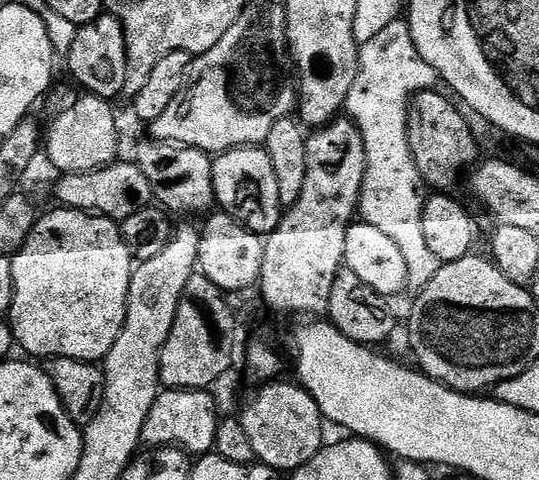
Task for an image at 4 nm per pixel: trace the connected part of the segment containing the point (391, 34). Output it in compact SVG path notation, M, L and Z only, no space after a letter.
M398 21L387 25L371 41L360 44L357 53L355 85L345 102L344 114L353 120L365 142L367 165L361 186L359 215L375 229L381 230L403 253L407 264L408 286L420 293L435 277L439 266L435 253L427 249L423 238L423 205L426 196L421 195L423 180L407 141L407 113L409 102L421 91L438 86L439 80L413 44L408 22Z

